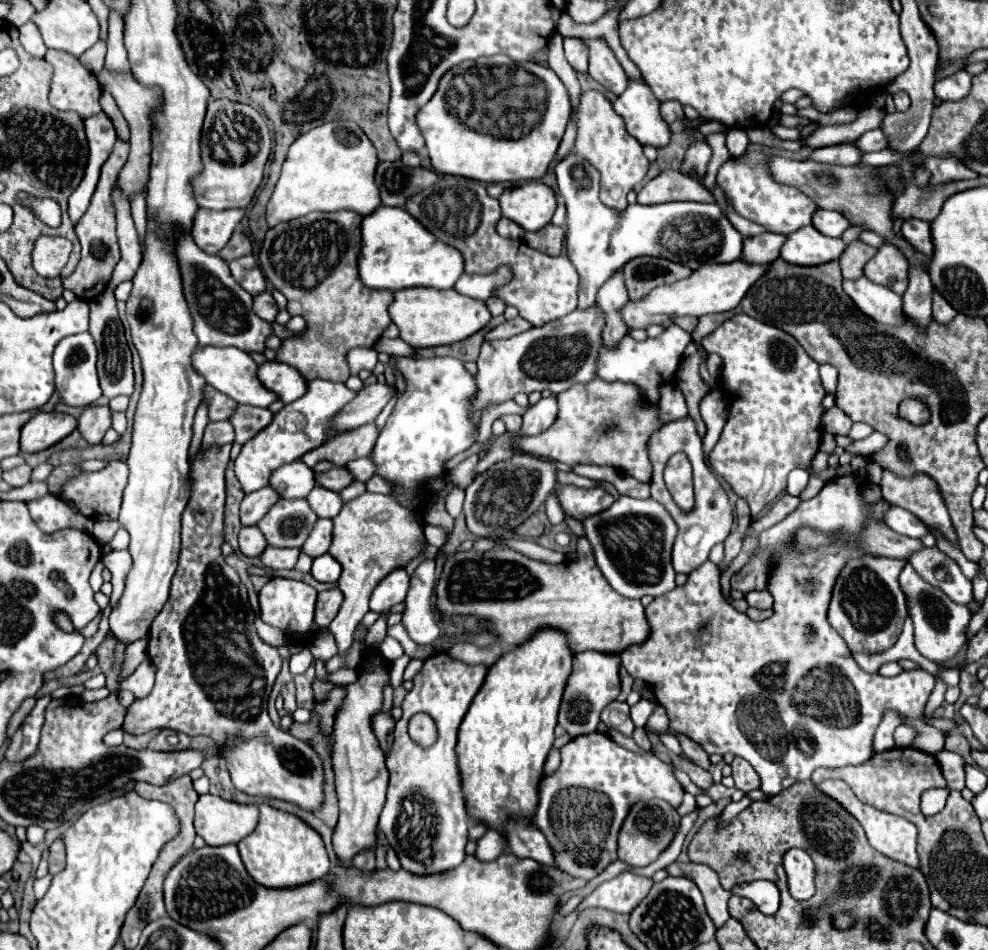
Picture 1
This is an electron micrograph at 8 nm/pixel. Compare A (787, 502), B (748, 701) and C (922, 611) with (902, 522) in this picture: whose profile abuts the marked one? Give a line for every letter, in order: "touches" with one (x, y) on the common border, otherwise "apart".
A: apart
B: touches (884, 514)
C: apart

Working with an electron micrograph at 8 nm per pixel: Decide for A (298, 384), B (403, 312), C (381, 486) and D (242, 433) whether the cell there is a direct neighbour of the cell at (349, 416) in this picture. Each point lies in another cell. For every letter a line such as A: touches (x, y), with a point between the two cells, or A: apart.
A: apart
B: apart
C: apart
D: apart

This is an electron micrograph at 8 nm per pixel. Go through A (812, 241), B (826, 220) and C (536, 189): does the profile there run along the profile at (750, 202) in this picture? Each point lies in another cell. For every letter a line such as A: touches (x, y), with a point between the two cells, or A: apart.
A: touches (798, 228)
B: touches (812, 215)
C: apart

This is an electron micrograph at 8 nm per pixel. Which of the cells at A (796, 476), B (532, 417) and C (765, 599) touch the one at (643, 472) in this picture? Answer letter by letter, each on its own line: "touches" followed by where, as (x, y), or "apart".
A: apart
B: touches (549, 426)
C: apart

